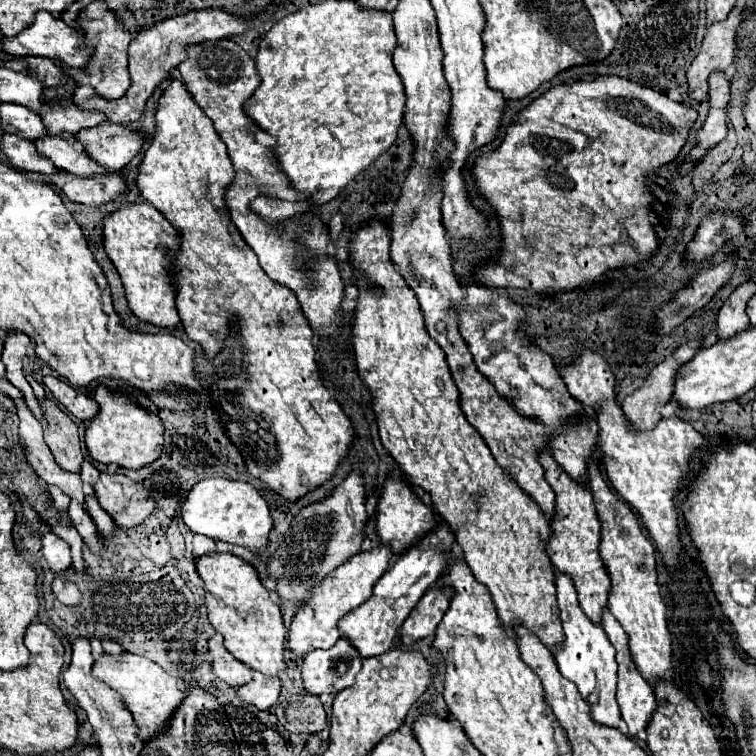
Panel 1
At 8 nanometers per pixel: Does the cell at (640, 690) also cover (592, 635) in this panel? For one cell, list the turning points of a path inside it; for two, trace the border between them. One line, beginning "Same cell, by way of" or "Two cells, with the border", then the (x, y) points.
Two cells, with the border (601, 625), (612, 646), (615, 648), (615, 659), (618, 665), (616, 698), (622, 713), (622, 720)

